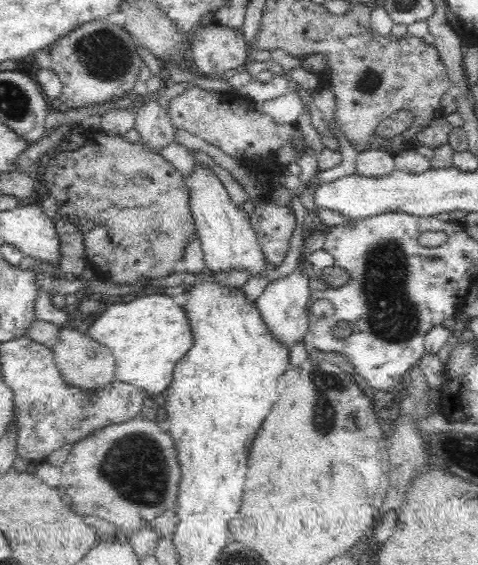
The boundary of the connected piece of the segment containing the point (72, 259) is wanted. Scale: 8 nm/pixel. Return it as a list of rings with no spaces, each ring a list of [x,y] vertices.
[[[58,215],[54,222],[58,234],[58,254],[60,254],[57,265],[59,275],[72,273],[77,279],[81,279],[87,257],[84,254],[82,234],[70,218],[62,218]]]

